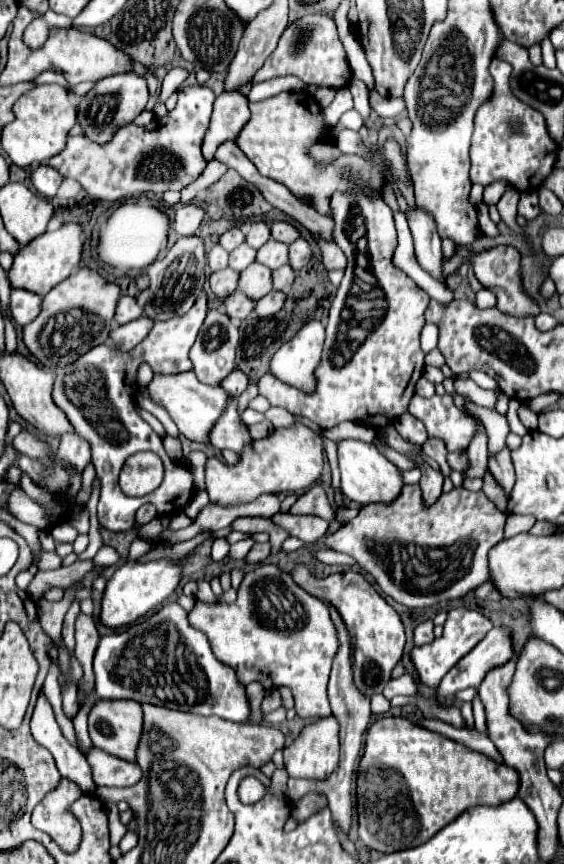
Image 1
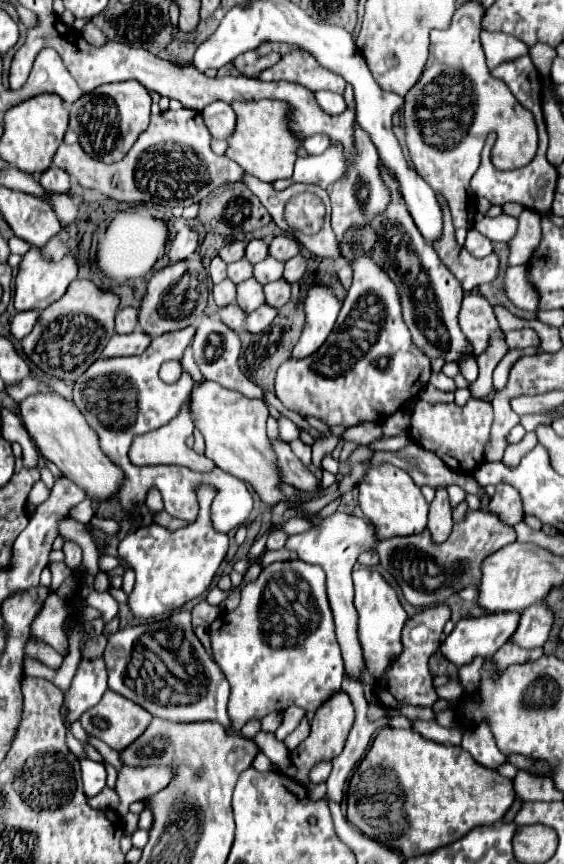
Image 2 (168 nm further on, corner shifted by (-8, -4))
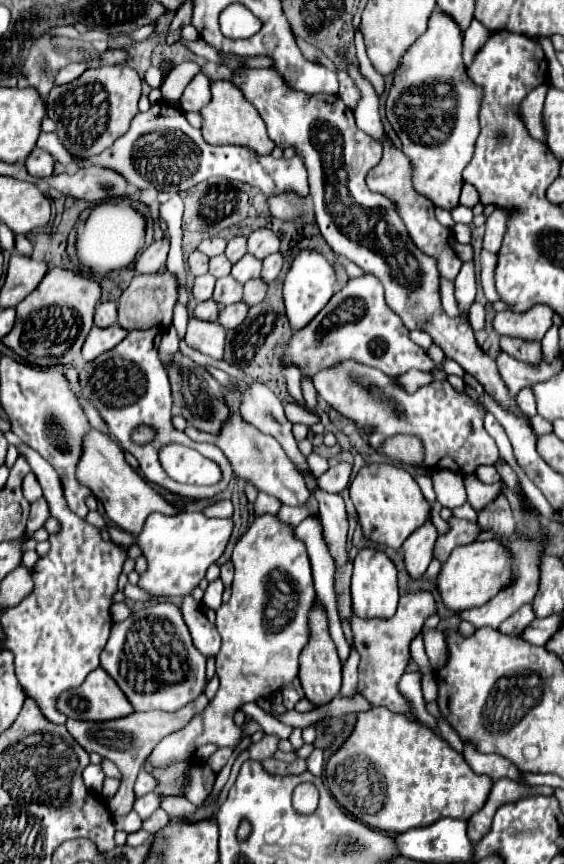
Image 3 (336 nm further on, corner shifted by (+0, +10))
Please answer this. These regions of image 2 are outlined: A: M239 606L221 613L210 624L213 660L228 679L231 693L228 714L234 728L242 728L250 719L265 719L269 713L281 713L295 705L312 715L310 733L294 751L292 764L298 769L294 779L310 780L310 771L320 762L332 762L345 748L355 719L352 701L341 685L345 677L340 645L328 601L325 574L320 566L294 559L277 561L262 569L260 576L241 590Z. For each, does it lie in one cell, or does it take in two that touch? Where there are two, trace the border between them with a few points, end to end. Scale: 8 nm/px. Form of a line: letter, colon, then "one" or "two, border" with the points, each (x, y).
A: two, border (341, 690), (336, 691), (311, 714)

